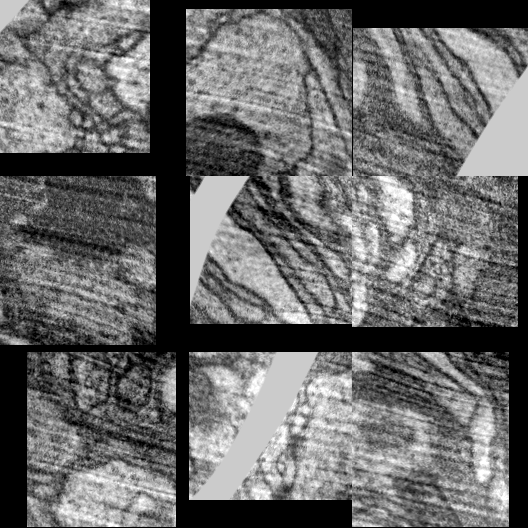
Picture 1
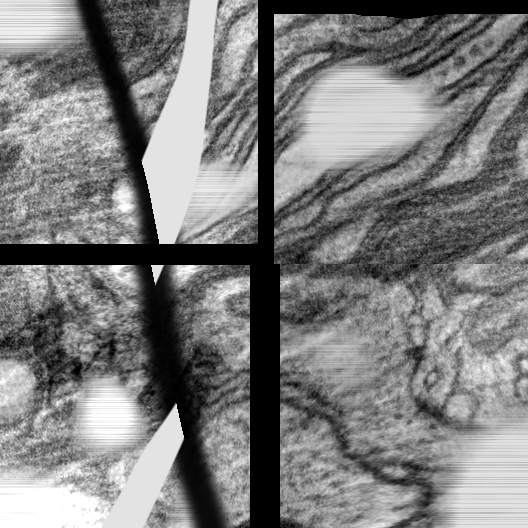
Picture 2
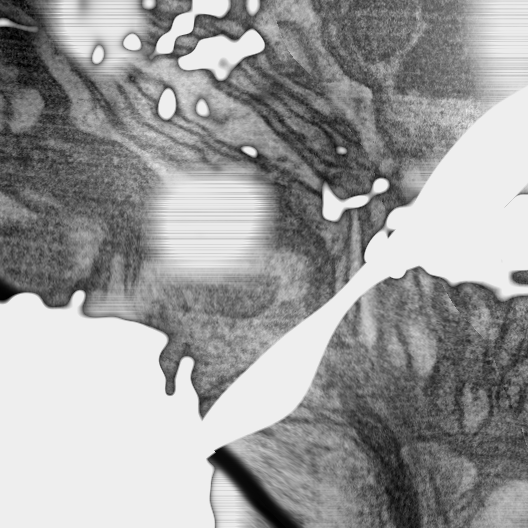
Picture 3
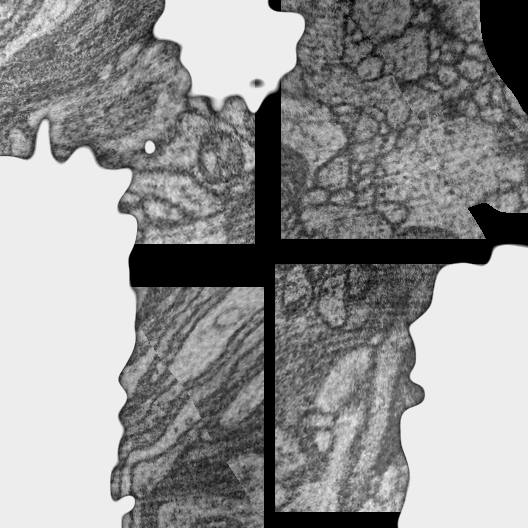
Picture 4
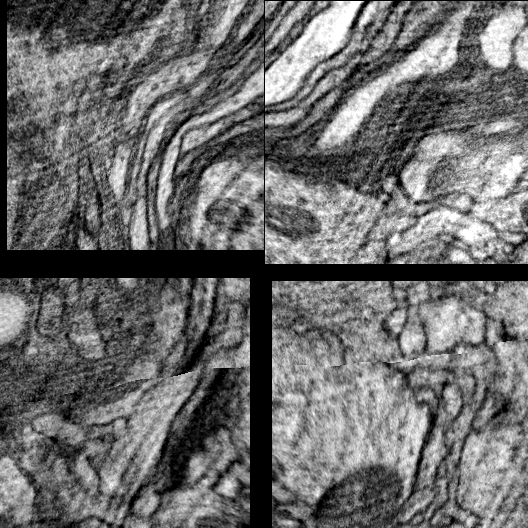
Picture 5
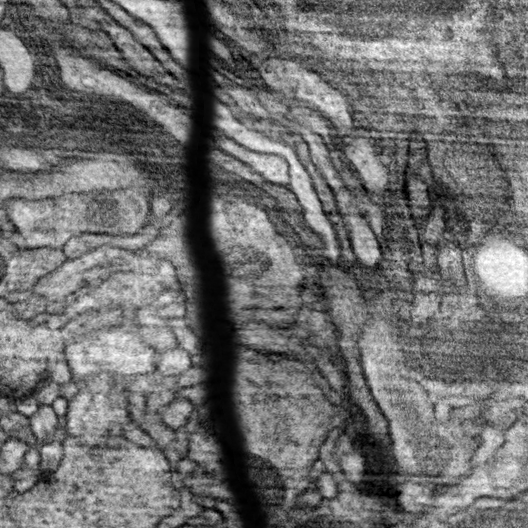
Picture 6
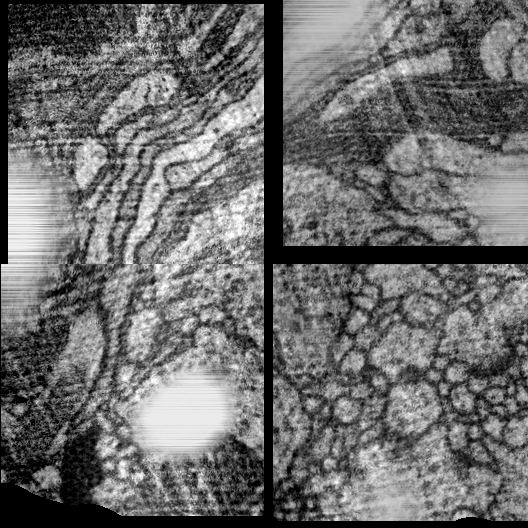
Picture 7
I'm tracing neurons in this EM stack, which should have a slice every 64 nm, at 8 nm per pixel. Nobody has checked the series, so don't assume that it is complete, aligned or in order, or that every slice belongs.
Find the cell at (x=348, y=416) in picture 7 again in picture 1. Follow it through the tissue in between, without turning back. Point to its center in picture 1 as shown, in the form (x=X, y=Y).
(x=92, y=81)

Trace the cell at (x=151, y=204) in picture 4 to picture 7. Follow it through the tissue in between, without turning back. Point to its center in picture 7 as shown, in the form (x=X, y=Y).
(x=486, y=295)

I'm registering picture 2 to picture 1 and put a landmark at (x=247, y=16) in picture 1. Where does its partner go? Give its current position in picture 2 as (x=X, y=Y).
(x=301, y=407)

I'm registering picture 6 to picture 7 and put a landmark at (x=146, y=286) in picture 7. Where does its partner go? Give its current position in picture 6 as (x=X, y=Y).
(x=313, y=290)

